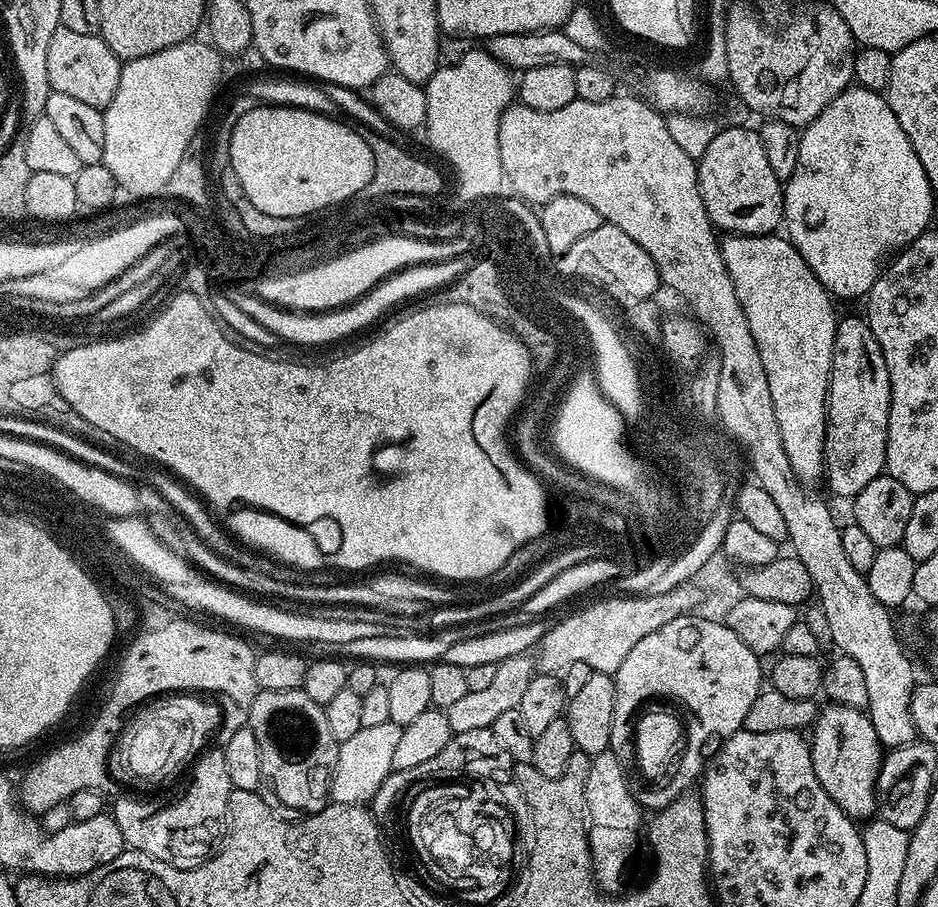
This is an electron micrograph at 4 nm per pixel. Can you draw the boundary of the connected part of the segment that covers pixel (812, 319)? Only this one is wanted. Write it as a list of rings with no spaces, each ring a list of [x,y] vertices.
[[[728,234],[720,240],[720,253],[766,369],[770,402],[774,402],[774,418],[778,418],[778,434],[782,434],[782,450],[786,450],[786,458],[790,458],[800,483],[812,486],[824,475],[828,379],[838,319],[838,313],[832,309],[833,297],[814,278],[791,240],[783,235]]]

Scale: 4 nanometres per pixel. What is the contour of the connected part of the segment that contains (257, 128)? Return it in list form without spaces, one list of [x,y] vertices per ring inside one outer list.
[[[252,112],[240,120],[240,128],[234,128],[232,140],[234,170],[240,172],[244,188],[248,188],[250,202],[260,204],[265,213],[292,216],[292,212],[309,212],[321,203],[341,197],[349,201],[360,194],[371,175],[371,157],[368,145],[363,146],[352,132],[320,120],[320,116],[308,116],[308,112]]]

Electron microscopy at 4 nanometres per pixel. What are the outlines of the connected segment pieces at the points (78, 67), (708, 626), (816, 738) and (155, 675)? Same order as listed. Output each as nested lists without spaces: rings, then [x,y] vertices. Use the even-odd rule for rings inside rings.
[[[56,29],[50,38],[50,51],[46,53],[46,71],[50,73],[50,86],[54,92],[70,94],[86,102],[86,106],[105,109],[118,90],[122,61],[106,46],[102,37],[74,34],[74,30]]]
[[[697,614],[679,616],[666,626],[658,626],[630,654],[626,654],[626,662],[622,662],[620,669],[615,672],[616,697],[614,698],[614,726],[610,726],[610,750],[618,758],[618,762],[625,770],[631,770],[634,766],[634,757],[632,757],[632,748],[634,738],[632,738],[632,712],[638,711],[641,704],[648,703],[658,694],[667,694],[672,692],[672,696],[680,696],[680,700],[688,700],[692,704],[692,744],[700,748],[700,740],[711,741],[715,736],[727,738],[745,727],[748,715],[750,714],[750,705],[754,698],[762,691],[760,684],[760,664],[761,657],[757,656],[734,630],[728,628],[727,623],[718,621],[704,621]]]
[[[829,703],[826,706],[817,713],[810,734],[815,777],[844,813],[853,820],[867,819],[876,809],[876,782],[884,757],[883,745],[865,711],[841,704]]]
[[[172,620],[169,624],[161,623],[149,634],[139,640],[139,643],[129,643],[120,660],[120,669],[116,672],[116,681],[112,684],[112,693],[104,700],[100,713],[92,720],[92,725],[85,732],[77,734],[73,740],[52,748],[37,764],[28,768],[24,781],[18,784],[18,799],[27,811],[33,814],[42,814],[54,806],[71,801],[78,790],[99,790],[108,794],[114,783],[108,774],[108,754],[115,743],[122,727],[122,721],[126,713],[137,707],[138,703],[151,701],[161,694],[214,694],[217,692],[222,701],[223,723],[218,732],[218,740],[221,745],[230,742],[234,730],[245,727],[248,722],[248,707],[254,702],[257,694],[256,679],[254,678],[254,666],[256,665],[257,653],[244,640],[231,636],[228,632],[219,632],[216,628],[203,628],[192,620]]]

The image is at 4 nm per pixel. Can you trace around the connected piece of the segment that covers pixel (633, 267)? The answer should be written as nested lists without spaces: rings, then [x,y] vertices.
[[[607,222],[598,226],[598,230],[586,234],[586,238],[574,242],[566,254],[558,257],[558,272],[561,277],[577,276],[588,284],[597,284],[605,288],[609,297],[615,297],[620,302],[651,300],[657,295],[655,292],[662,288],[660,275],[650,254],[646,254],[646,250],[642,250],[630,234]]]

